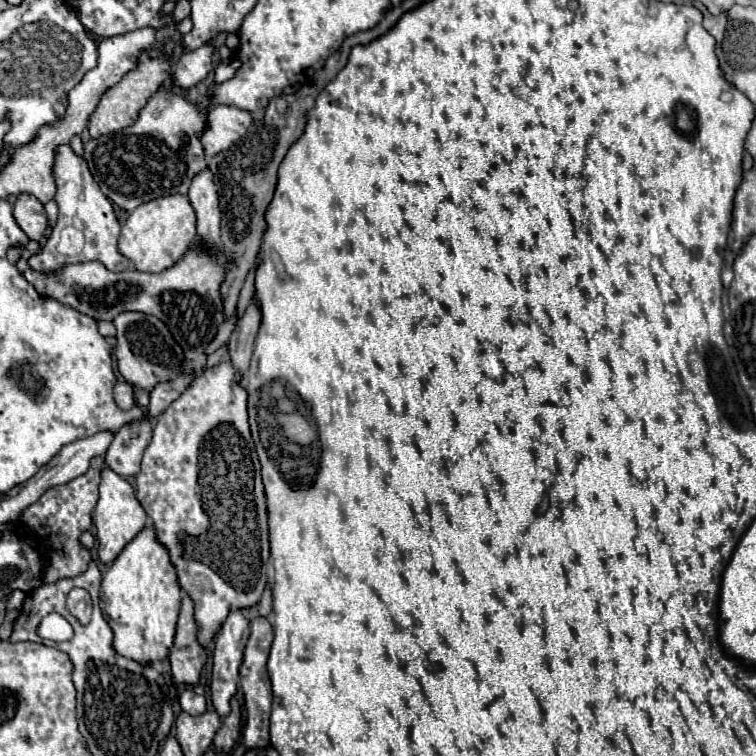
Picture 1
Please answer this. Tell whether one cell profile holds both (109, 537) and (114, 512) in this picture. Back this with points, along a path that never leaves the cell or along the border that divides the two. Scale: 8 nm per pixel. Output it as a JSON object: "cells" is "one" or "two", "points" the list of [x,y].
{"cells":"one","points":[[112,525]]}

